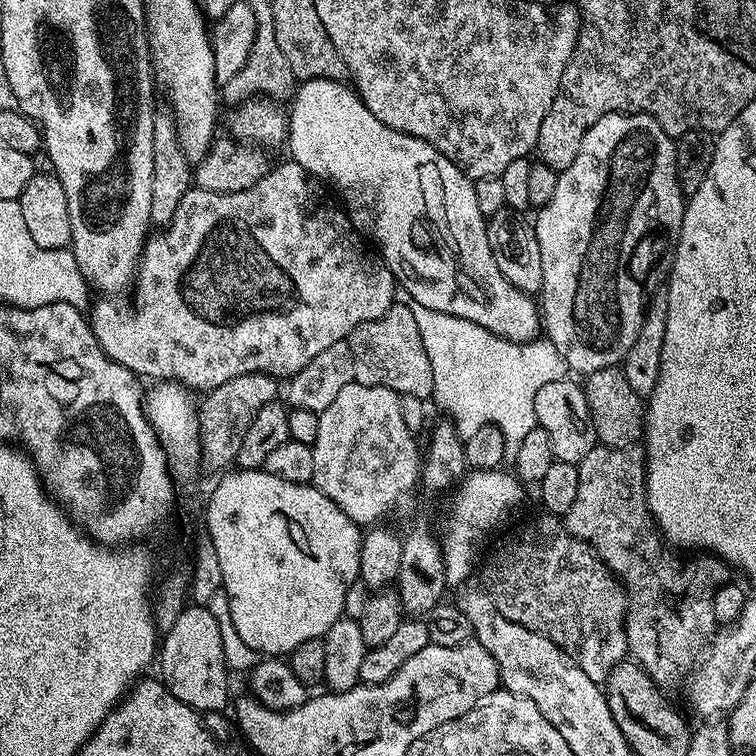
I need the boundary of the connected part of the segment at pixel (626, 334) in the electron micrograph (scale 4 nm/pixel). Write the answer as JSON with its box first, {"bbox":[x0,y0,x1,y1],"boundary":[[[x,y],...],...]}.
{"bbox":[534,112,686,374],"boundary":[[[612,112],[608,116],[598,118],[590,130],[586,130],[586,138],[582,138],[582,146],[578,146],[578,154],[574,154],[574,162],[566,171],[559,173],[554,194],[535,213],[534,227],[538,238],[538,250],[542,253],[542,332],[549,342],[556,347],[558,354],[568,363],[573,373],[587,374],[603,368],[615,368],[623,365],[630,346],[634,346],[634,338],[642,330],[644,313],[648,311],[648,301],[653,292],[661,287],[662,280],[656,277],[656,263],[665,256],[670,248],[670,241],[680,237],[680,227],[684,217],[686,193],[680,189],[676,173],[676,140],[662,130],[658,121],[644,112]]]}

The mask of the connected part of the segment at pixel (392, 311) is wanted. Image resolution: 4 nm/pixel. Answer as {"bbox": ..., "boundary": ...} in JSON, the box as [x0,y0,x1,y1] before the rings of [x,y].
{"bbox":[347,303,434,401],"boundary":[[[393,303],[378,318],[362,322],[347,339],[350,354],[354,354],[354,380],[366,386],[382,386],[427,401],[432,394],[434,374],[430,370],[430,358],[426,358],[426,346],[422,346],[422,333],[414,319],[411,307]]]}

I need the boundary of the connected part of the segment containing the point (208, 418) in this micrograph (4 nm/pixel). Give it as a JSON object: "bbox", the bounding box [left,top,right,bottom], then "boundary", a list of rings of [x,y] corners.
{"bbox":[197,372,277,471],"boundary":[[[264,372],[239,375],[224,382],[222,386],[211,389],[202,404],[199,405],[197,416],[200,428],[200,464],[208,470],[225,471],[235,463],[238,450],[246,438],[246,431],[253,424],[256,415],[263,406],[277,399],[277,379]]]}

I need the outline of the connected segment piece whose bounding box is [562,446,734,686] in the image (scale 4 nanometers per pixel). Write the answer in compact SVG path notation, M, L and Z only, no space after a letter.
M597 446L592 448L590 454L586 454L586 458L582 458L582 462L578 465L578 494L575 495L574 502L570 505L570 510L564 513L562 523L570 535L574 538L578 538L582 542L586 542L594 549L596 557L612 571L613 576L615 576L616 579L619 580L620 585L623 586L624 594L628 602L628 609L624 615L624 633L628 639L628 651L631 659L639 664L640 667L647 672L648 677L658 686L665 686L664 684L678 683L684 675L685 679L685 677L693 671L694 665L697 663L706 641L717 631L718 625L716 615L714 614L714 606L712 605L714 602L714 594L724 584L729 583L729 581L733 579L732 575L734 575L734 569L731 564L727 564L720 556L711 554L681 554L675 547L669 545L668 541L664 539L660 529L656 527L656 522L652 519L652 509L648 507L646 482L644 481L647 473L648 470L643 447L605 448L603 446Z

